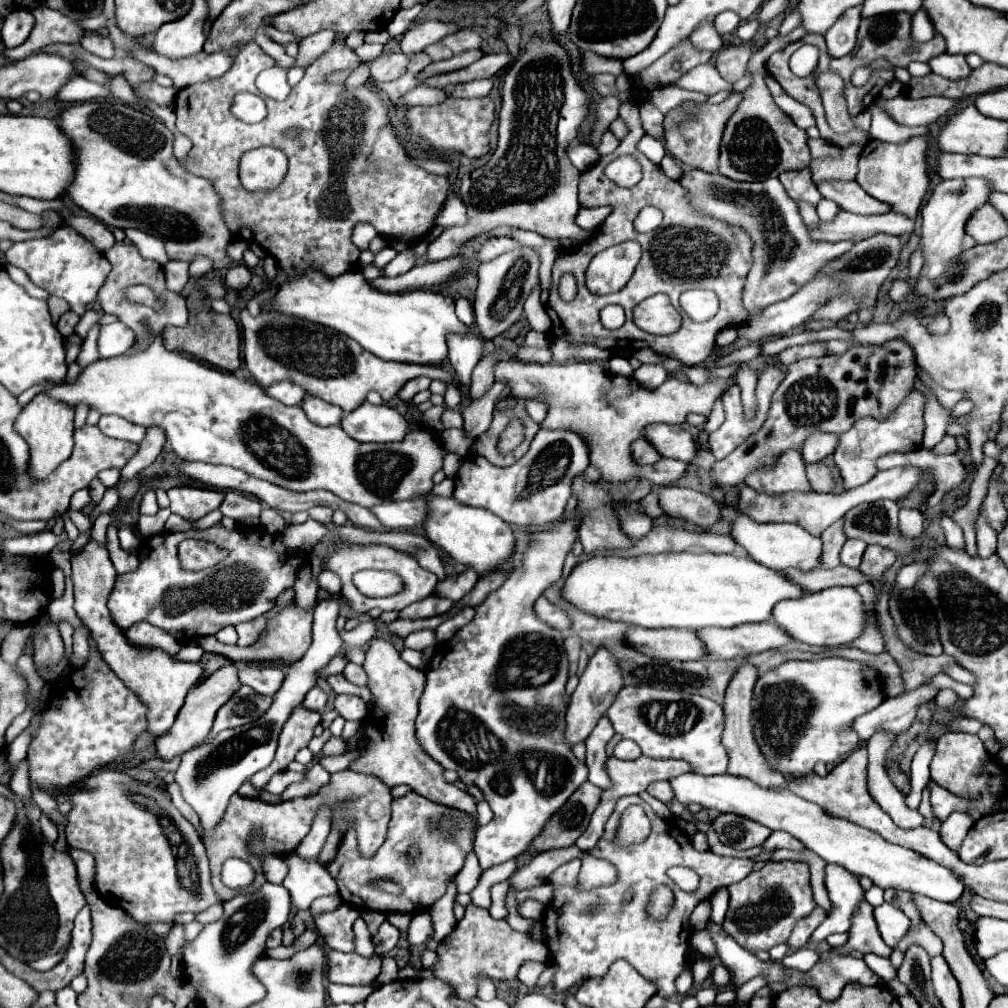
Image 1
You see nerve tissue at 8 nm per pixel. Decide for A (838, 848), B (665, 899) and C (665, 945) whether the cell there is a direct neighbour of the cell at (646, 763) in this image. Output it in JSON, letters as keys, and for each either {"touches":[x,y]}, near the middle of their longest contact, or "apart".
{"A":{"touches":[679,775]},"B":"apart","C":{"touches":[610,815]}}

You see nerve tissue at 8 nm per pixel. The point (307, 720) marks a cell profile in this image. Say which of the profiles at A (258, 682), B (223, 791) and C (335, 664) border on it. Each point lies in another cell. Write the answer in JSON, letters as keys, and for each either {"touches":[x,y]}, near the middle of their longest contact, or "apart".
{"A":"apart","B":{"touches":[277,743]},"C":"apart"}

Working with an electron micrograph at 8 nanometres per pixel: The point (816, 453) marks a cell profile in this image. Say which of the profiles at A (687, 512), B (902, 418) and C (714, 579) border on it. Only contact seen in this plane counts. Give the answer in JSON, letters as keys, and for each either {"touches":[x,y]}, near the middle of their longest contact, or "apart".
{"A":"apart","B":{"touches":[836,447]},"C":"apart"}

